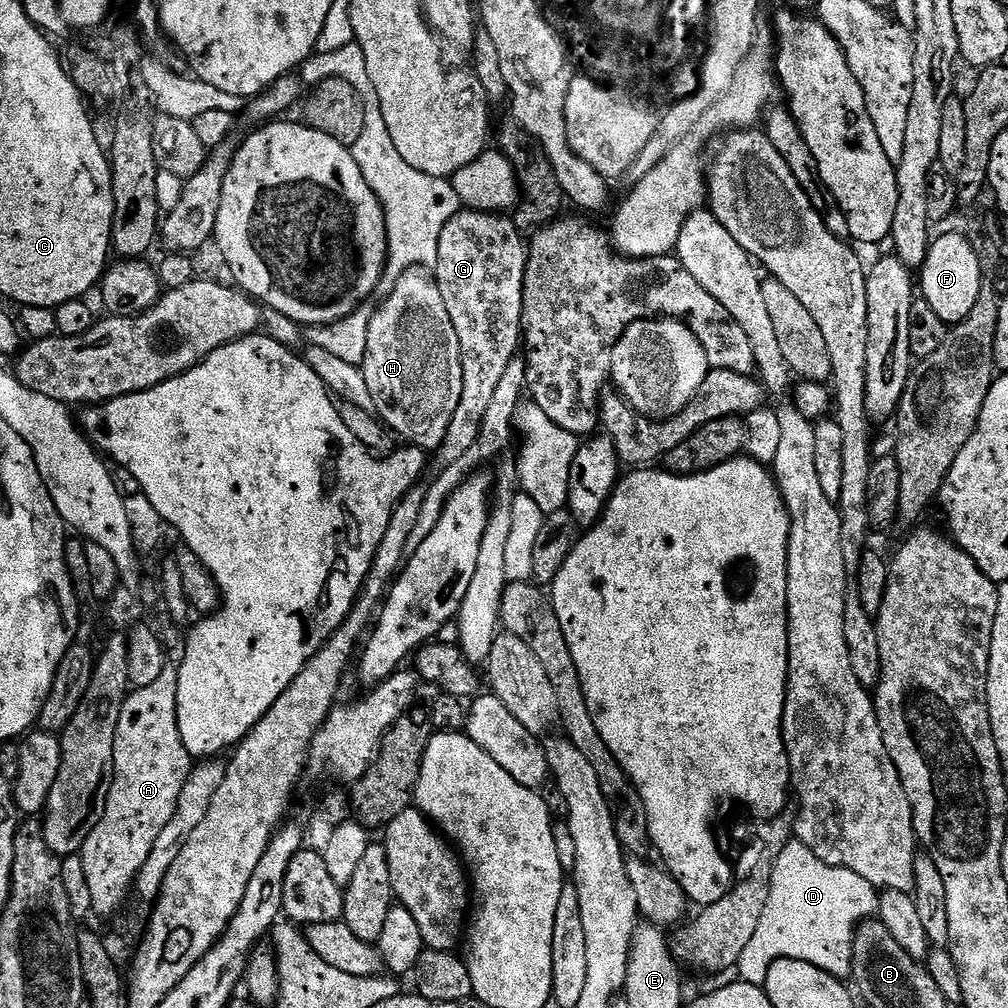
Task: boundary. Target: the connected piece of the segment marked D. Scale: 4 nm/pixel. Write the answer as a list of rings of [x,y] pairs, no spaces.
[[[795,838],[778,854],[774,862],[774,874],[770,878],[770,898],[766,898],[766,910],[754,938],[750,938],[738,965],[739,979],[747,984],[764,985],[766,974],[775,960],[790,958],[798,962],[810,962],[832,976],[851,977],[852,974],[852,937],[857,927],[865,920],[873,919],[879,913],[880,898],[878,890],[866,878],[854,874],[849,868],[835,868],[819,860],[811,850]]]

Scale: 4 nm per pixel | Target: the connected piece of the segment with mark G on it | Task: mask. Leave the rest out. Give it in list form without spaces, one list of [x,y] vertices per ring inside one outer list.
[[[471,210],[455,212],[438,238],[434,279],[442,294],[442,302],[446,302],[446,314],[450,314],[450,322],[454,322],[454,331],[458,334],[462,386],[451,409],[452,417],[448,420],[444,441],[436,452],[437,469],[457,461],[479,438],[494,390],[506,366],[518,356],[527,265],[525,237],[516,228],[515,219],[504,214]]]

